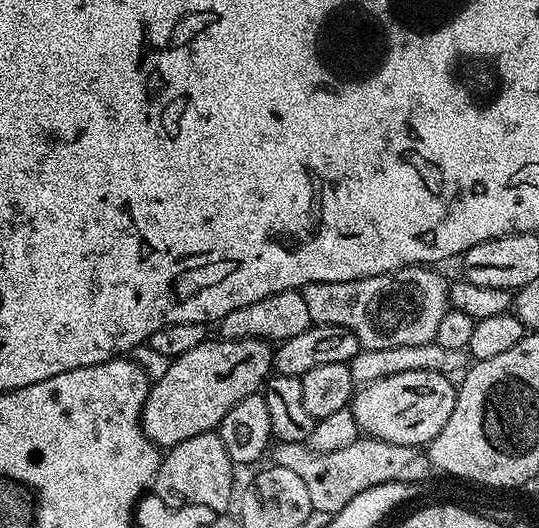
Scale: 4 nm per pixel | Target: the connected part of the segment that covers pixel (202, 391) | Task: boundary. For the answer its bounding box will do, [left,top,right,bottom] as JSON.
[141,338,273,450]

